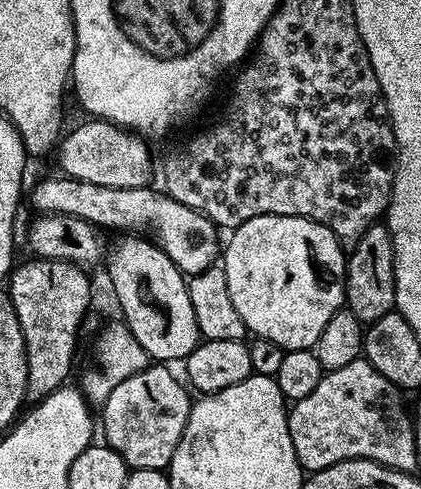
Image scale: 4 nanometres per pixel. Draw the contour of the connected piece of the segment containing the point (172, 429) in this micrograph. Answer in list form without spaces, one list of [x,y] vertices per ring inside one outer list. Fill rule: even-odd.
[[[149,364],[142,372],[134,372],[134,376],[122,380],[102,403],[103,441],[118,452],[132,470],[167,471],[174,448],[178,448],[178,440],[182,440],[194,398],[189,387],[168,370],[171,369],[164,364]]]

